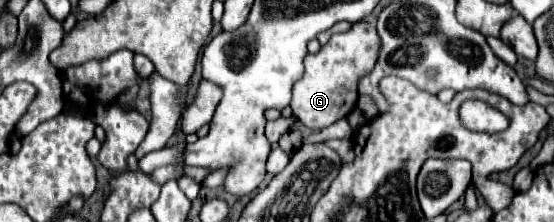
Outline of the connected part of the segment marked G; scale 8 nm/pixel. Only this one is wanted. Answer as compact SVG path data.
M360 21L354 23L346 33L332 35L330 41L316 55L306 55L304 59L306 73L300 81L294 83L290 103L298 121L308 129L320 131L336 123L338 119L344 119L356 107L358 79L374 67L378 47L380 37L376 33L376 27L370 21Z

